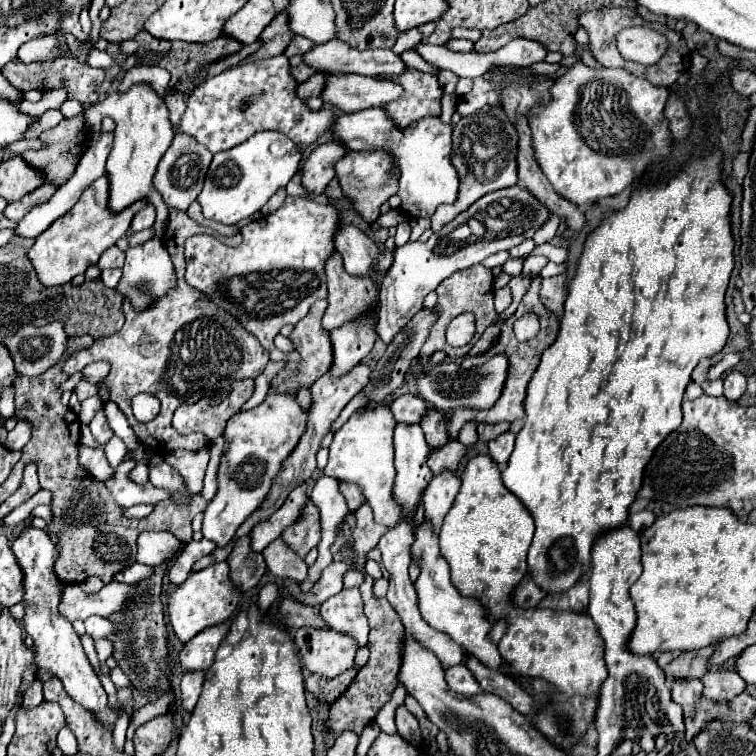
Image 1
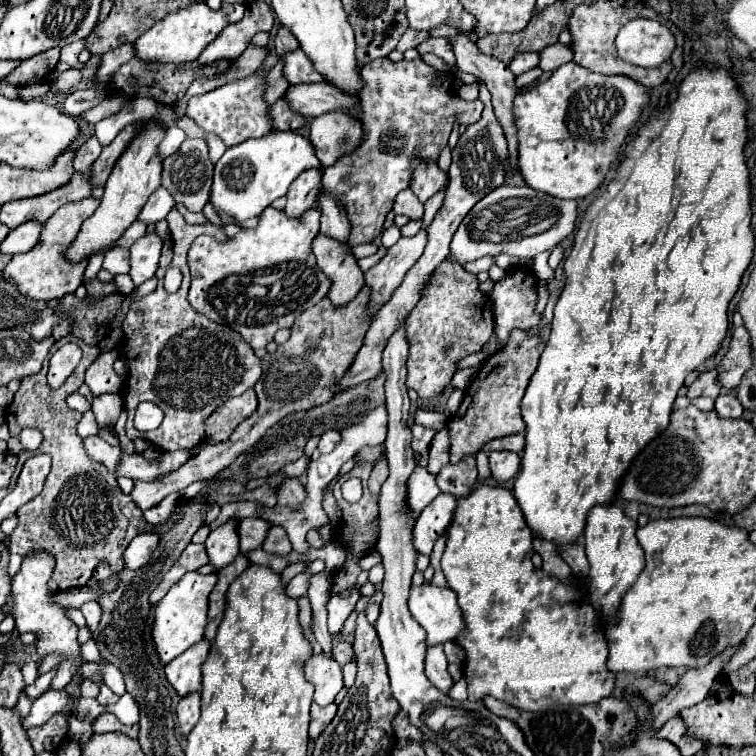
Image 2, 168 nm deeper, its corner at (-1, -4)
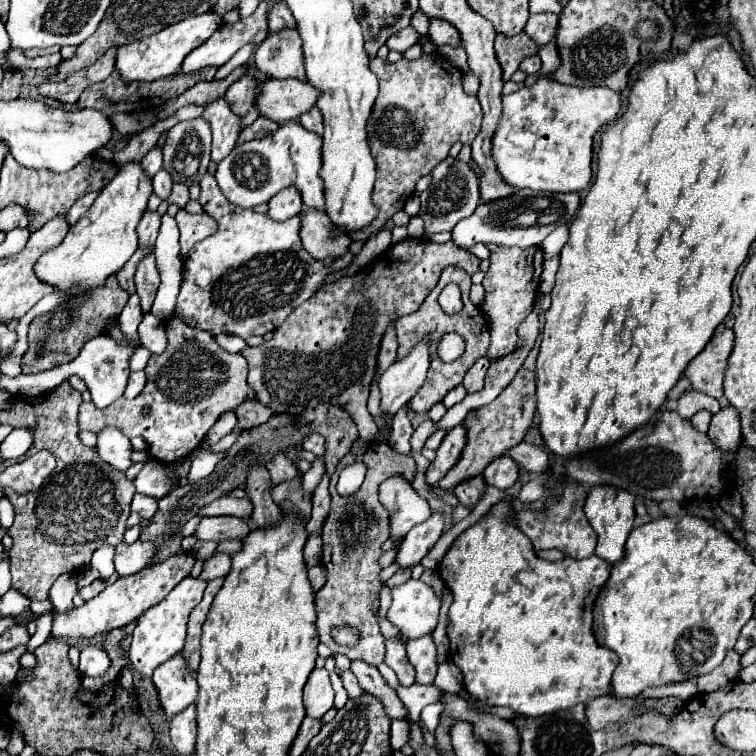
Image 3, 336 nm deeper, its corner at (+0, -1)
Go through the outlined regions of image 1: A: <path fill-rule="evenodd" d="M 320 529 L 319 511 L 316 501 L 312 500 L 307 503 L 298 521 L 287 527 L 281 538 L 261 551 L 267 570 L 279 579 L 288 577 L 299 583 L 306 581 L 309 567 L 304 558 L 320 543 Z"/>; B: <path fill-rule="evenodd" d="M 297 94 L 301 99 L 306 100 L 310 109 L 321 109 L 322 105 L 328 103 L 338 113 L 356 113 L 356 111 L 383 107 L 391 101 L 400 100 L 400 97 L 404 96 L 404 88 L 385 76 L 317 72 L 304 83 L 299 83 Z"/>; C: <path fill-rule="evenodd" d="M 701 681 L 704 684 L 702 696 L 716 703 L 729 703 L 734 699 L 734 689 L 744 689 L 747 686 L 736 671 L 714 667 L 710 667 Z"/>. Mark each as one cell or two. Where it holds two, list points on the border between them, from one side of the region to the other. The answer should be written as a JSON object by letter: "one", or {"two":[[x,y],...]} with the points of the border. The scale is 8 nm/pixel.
{"A":{"two":[[280,538],[291,549],[303,560]]},"B":{"two":[[331,74],[323,87],[322,98],[325,102]]},"C":"one"}

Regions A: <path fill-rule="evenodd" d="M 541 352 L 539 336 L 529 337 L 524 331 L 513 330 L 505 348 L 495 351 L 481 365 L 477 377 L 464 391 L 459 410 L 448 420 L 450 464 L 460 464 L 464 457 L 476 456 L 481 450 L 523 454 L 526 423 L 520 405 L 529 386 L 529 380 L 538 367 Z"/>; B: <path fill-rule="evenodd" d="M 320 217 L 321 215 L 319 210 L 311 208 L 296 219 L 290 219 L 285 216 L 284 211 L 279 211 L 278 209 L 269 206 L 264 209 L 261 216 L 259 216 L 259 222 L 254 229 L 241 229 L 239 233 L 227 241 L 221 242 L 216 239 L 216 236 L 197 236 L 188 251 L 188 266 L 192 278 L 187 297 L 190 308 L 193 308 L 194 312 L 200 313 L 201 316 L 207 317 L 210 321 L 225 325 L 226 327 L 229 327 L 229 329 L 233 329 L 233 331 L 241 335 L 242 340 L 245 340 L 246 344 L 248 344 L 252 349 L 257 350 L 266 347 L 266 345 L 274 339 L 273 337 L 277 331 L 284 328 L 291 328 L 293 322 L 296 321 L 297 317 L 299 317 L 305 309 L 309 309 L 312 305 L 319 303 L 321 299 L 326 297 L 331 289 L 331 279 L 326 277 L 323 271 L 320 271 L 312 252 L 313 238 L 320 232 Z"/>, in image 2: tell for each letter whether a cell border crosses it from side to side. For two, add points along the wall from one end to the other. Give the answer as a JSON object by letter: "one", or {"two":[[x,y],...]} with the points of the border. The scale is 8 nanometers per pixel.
{"A":{"two":[[525,432],[521,431],[492,439],[483,447],[484,449]]},"B":"one"}

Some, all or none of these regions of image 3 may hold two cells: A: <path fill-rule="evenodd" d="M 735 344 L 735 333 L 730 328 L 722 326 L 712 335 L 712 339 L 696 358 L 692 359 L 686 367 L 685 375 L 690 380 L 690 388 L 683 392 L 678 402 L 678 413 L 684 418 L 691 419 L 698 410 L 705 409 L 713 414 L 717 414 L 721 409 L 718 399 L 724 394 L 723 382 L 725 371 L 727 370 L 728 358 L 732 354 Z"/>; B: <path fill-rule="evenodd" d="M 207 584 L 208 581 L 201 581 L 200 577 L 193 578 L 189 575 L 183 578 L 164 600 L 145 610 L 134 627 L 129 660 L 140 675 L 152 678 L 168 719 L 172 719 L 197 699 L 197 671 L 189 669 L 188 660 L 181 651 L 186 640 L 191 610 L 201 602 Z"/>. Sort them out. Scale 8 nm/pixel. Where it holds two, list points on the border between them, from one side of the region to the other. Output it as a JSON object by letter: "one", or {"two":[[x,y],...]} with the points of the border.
{"A":{"two":[[689,389],[703,391],[717,399]]},"B":{"two":[[180,653],[178,652],[164,661],[151,676]]}}

